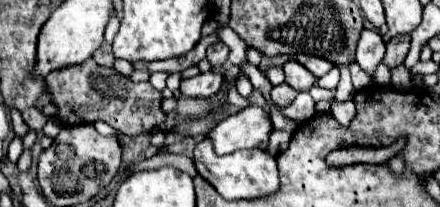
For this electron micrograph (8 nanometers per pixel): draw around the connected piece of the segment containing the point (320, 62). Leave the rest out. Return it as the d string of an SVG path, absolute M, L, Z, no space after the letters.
M298 54L298 56L294 56L294 60L298 60L302 66L306 66L316 78L324 76L334 66L334 64L326 62L326 58L314 58L314 56L308 56L308 54Z

